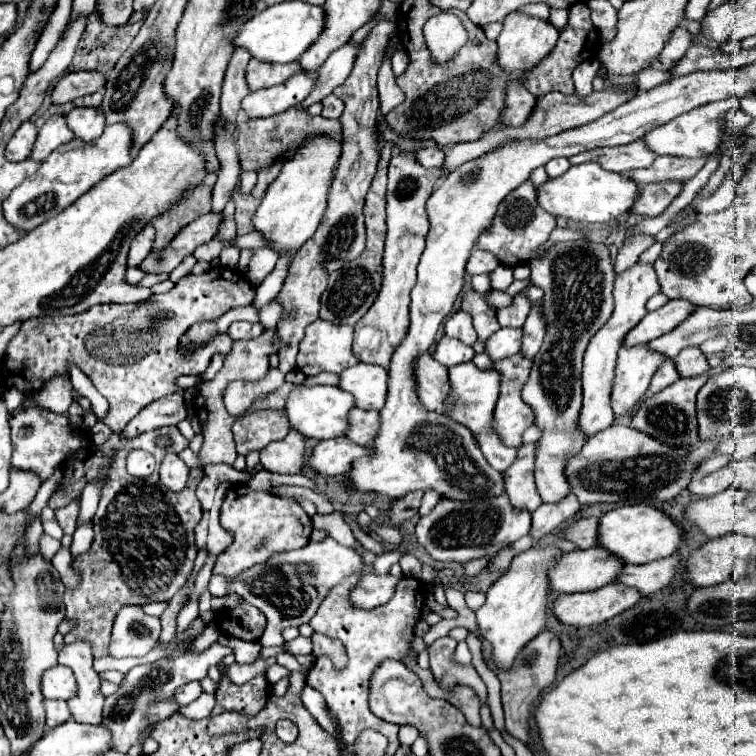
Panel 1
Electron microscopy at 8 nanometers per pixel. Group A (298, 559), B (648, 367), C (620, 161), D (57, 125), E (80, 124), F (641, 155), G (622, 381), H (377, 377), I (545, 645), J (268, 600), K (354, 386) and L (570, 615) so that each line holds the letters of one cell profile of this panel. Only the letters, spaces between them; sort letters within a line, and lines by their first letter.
A J
B G
C F
D
E
H K
I
L

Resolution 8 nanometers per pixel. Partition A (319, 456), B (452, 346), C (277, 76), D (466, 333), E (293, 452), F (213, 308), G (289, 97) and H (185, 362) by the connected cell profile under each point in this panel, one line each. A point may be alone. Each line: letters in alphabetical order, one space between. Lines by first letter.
A
B
C
D
E
F H
G

